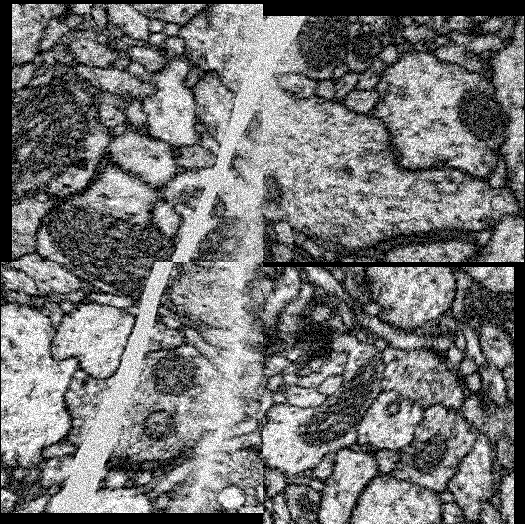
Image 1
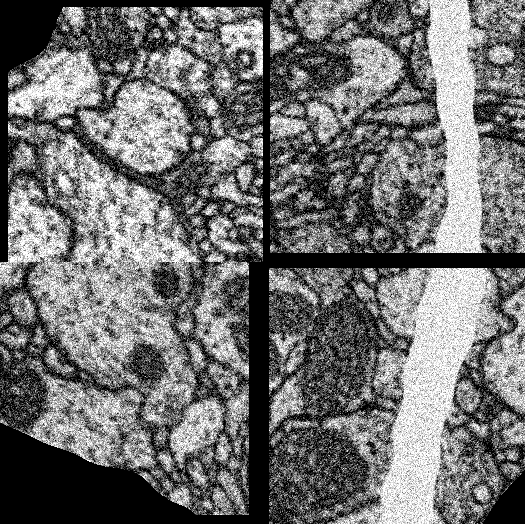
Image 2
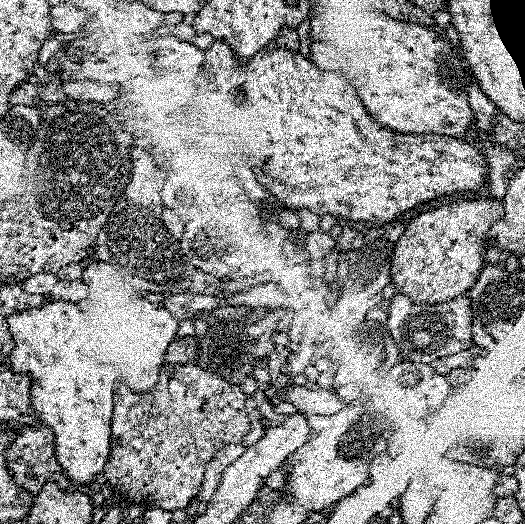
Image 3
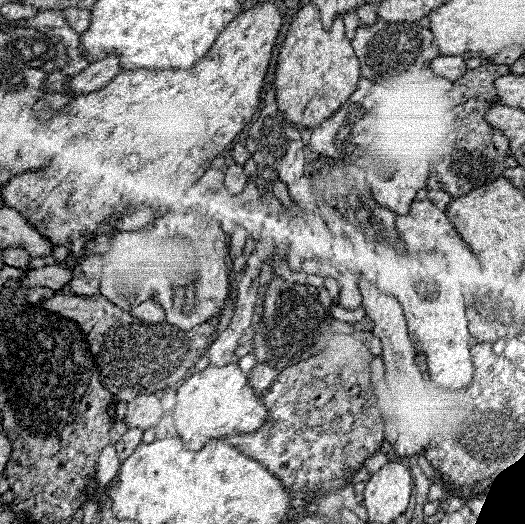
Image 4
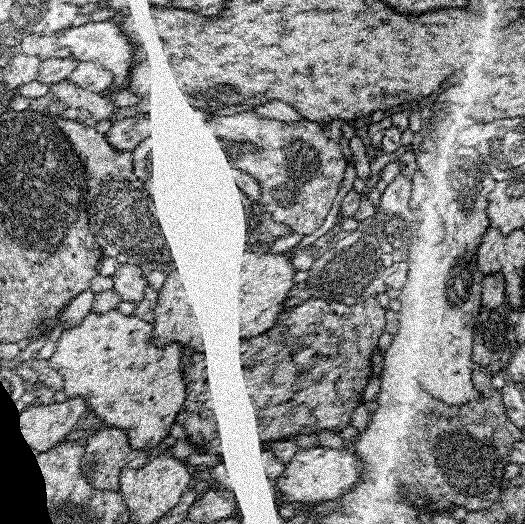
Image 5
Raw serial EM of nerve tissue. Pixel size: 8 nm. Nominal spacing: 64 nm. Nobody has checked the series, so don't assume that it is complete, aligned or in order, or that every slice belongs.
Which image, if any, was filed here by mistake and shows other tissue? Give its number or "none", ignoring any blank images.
none

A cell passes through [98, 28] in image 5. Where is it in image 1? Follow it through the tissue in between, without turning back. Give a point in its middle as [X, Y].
[172, 114]

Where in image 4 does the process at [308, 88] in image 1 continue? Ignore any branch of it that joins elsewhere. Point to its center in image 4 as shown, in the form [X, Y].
[49, 105]

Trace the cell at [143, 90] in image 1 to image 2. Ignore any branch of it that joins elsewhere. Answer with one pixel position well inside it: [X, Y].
[232, 485]

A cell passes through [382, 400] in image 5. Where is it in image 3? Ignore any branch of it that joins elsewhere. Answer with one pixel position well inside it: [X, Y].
[243, 479]

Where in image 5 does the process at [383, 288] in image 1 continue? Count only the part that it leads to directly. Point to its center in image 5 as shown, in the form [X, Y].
[511, 80]

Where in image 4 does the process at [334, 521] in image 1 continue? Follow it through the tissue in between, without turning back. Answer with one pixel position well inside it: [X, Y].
[428, 224]

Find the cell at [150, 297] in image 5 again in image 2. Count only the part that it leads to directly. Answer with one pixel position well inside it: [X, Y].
[473, 356]

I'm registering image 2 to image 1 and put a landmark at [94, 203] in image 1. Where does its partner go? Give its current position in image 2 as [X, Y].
[300, 396]

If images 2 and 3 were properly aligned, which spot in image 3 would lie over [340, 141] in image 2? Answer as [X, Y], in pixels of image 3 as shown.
[293, 399]

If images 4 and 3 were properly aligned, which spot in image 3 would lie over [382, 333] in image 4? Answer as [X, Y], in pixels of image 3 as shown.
[269, 436]

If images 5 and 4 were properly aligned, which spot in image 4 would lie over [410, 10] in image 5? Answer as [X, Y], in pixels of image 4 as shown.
[194, 57]

